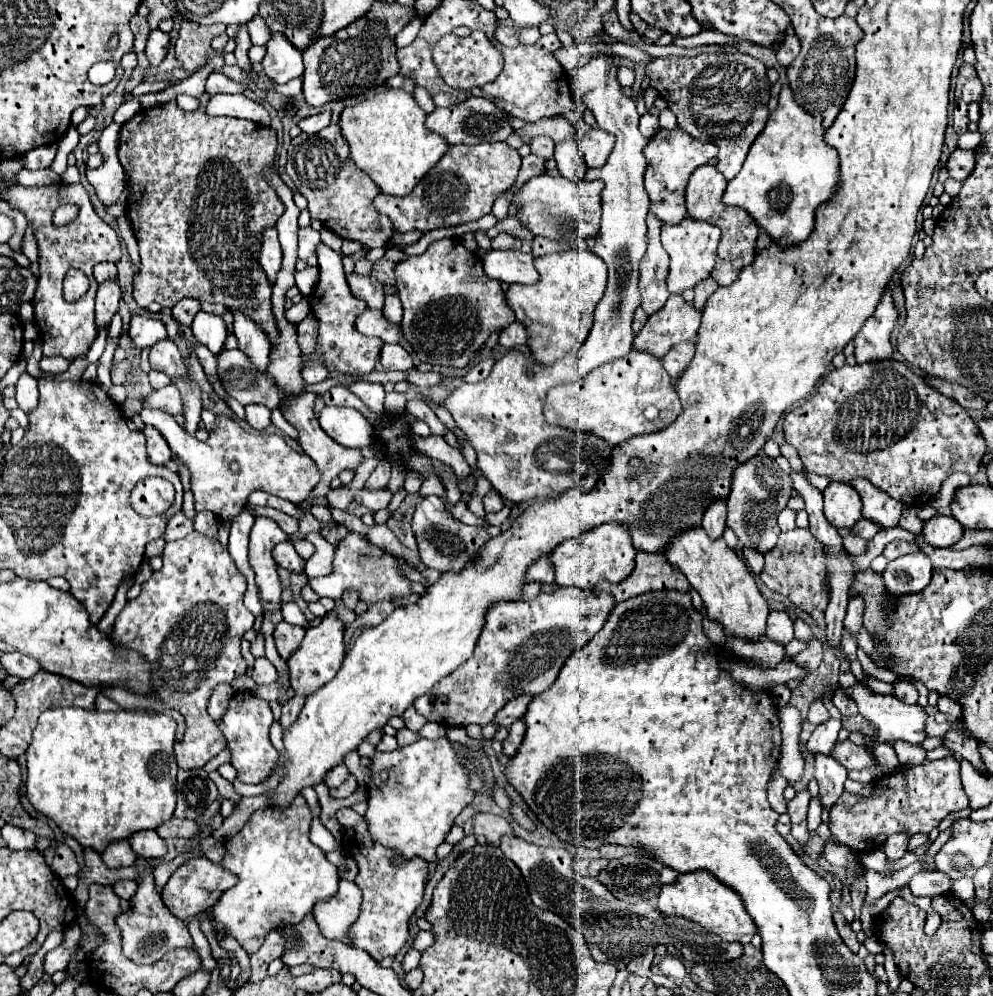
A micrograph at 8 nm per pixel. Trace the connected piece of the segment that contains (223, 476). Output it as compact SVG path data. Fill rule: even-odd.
M174 384L154 390L142 400L142 404L148 404L148 408L156 408L156 410L144 408L140 414L142 422L146 426L158 428L160 434L170 444L170 448L174 450L174 454L190 468L192 492L198 512L208 510L220 520L232 520L246 508L248 496L254 490L264 490L292 504L300 504L302 500L308 498L308 494L320 480L320 470L316 468L316 462L308 454L292 450L286 444L286 440L278 434L268 434L268 432L250 434L236 420L228 416L217 416L216 429L210 432L210 438L206 442L200 442L194 436L186 434L172 418L174 414L182 414L180 392ZM230 462L238 462L238 472L230 470Z

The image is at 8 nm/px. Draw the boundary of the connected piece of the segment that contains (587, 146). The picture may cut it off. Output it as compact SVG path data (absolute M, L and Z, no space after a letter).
M592 128L582 136L578 146L580 146L580 152L582 152L586 166L600 168L606 164L610 152L614 148L614 136L600 130L600 128Z

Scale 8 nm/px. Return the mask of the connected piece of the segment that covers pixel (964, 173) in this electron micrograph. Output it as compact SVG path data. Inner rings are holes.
M956 148L950 156L948 156L948 162L946 162L946 170L950 174L950 178L962 182L966 180L972 170L974 170L974 152L972 150L962 150L962 148Z

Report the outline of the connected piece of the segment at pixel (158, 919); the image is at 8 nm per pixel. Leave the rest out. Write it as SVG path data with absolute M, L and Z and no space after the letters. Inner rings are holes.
M152 874L144 876L144 880L138 884L138 892L130 898L130 910L120 914L116 924L122 934L122 952L136 964L154 964L174 948L194 948L188 926L170 914L160 894L154 890Z

